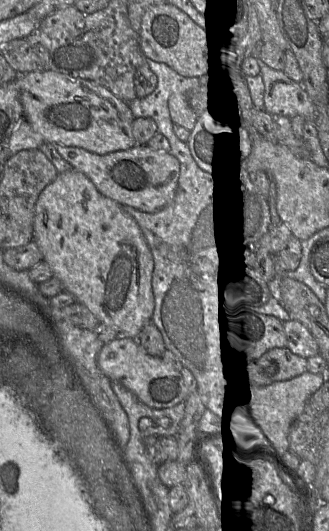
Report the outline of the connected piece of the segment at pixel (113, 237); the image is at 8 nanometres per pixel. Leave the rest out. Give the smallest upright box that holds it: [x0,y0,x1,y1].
[33,168,155,339]

